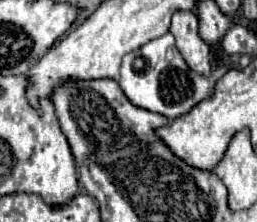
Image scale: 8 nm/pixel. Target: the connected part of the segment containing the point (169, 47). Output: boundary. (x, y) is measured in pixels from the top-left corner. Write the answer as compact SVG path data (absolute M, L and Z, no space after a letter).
M167 32L161 38L147 42L139 50L135 50L123 58L119 86L133 106L145 108L149 112L157 112L157 114L167 116L169 120L175 120L175 118L191 112L191 108L195 108L199 102L207 100L213 94L215 82L221 76L223 74L215 72L215 70L211 76L201 76L201 74L193 72L181 58L179 50L175 48L173 34Z

